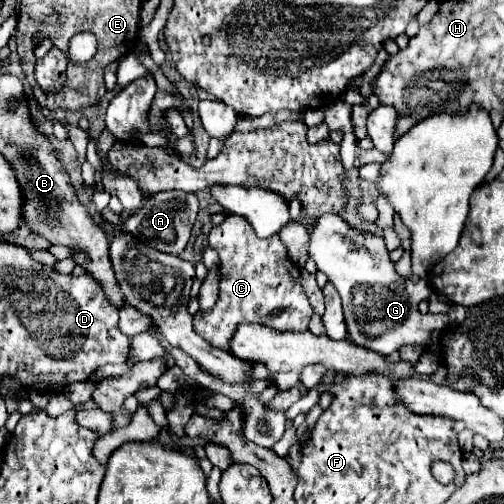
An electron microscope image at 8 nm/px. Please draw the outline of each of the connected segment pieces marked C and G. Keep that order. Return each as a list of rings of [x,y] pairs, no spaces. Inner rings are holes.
[[[228,215],[224,223],[210,229],[208,245],[220,255],[220,295],[212,309],[194,315],[194,329],[200,337],[218,349],[230,351],[236,325],[242,321],[272,325],[272,329],[284,331],[308,329],[312,307],[300,285],[300,269],[288,259],[280,237],[258,239],[242,217]]]
[[[324,213],[324,217],[314,221],[312,229],[308,231],[306,253],[308,259],[316,263],[318,271],[326,273],[330,283],[340,293],[348,335],[354,343],[380,355],[390,355],[402,345],[428,345],[430,331],[446,329],[448,313],[422,315],[418,311],[418,303],[430,297],[432,285],[426,279],[414,283],[396,275],[384,239],[370,233],[358,233],[350,229],[336,213]],[[350,291],[366,293],[350,297]]]

